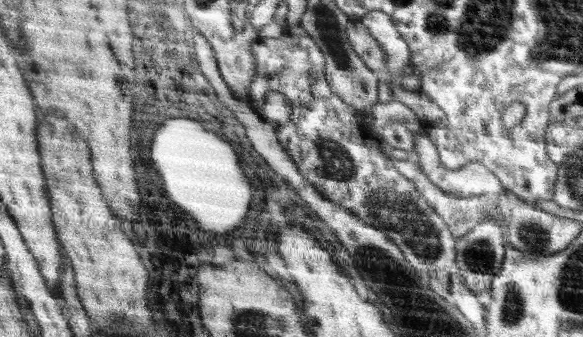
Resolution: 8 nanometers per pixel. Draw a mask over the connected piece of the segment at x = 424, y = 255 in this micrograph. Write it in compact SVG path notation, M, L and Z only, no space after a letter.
M301 25L290 26L277 38L260 37L252 43L252 51L258 63L258 73L251 83L250 101L260 112L266 103L266 95L270 91L282 93L292 109L291 123L275 124L279 143L288 151L299 171L332 203L356 213L364 223L379 228L390 236L400 247L406 261L412 263L421 273L426 275L438 269L452 268L454 261L454 237L450 235L446 223L428 207L428 203L414 189L414 183L398 173L386 154L380 151L381 142L364 143L367 128L359 119L354 107L344 102L338 95L331 93L325 78L326 61L316 42Z

